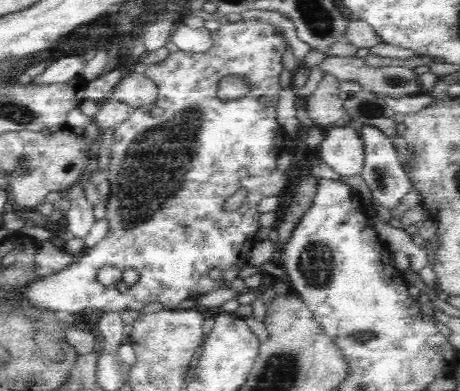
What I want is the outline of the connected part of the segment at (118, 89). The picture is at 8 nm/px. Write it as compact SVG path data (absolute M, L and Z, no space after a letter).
M132 72L113 86L110 97L136 109L153 103L157 94L157 86L144 73Z

